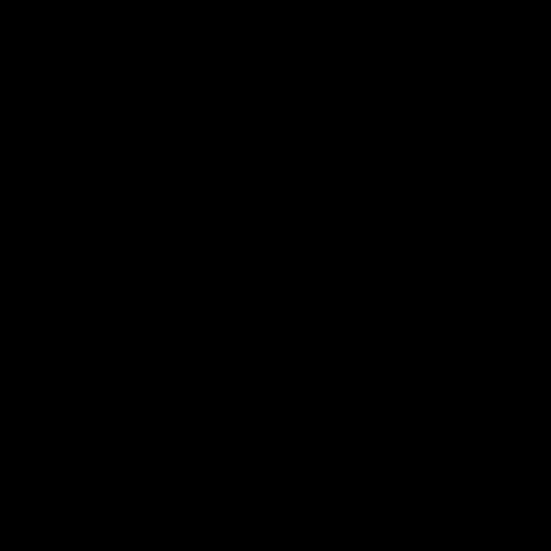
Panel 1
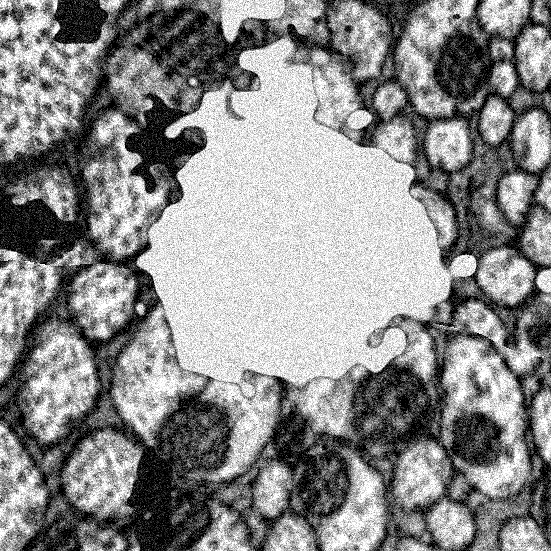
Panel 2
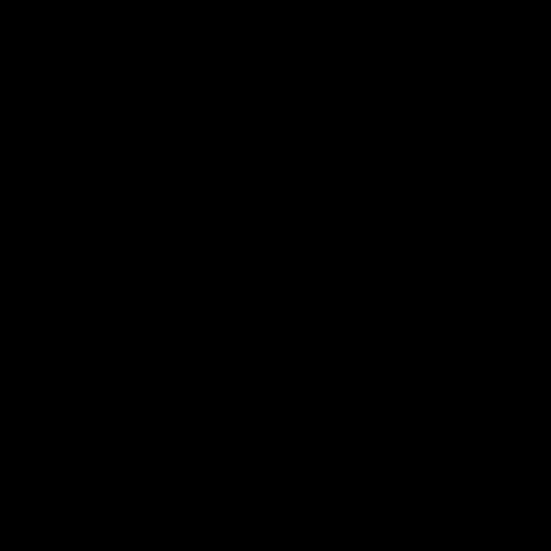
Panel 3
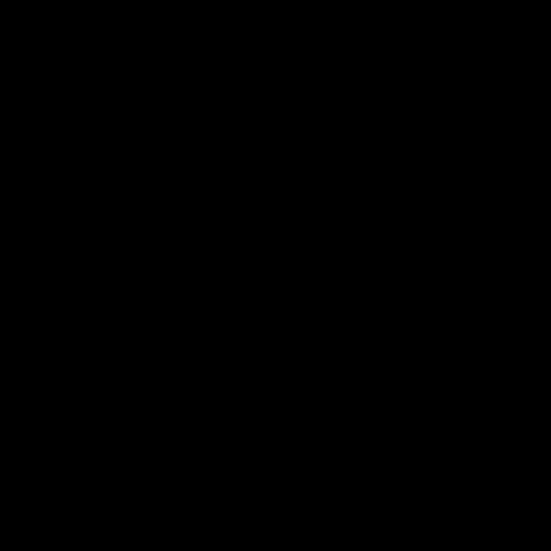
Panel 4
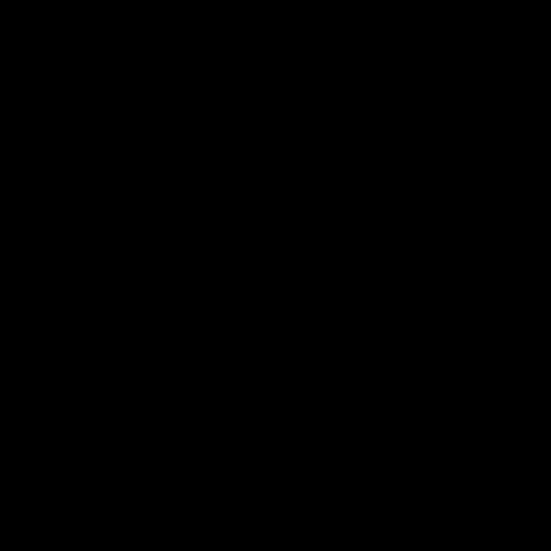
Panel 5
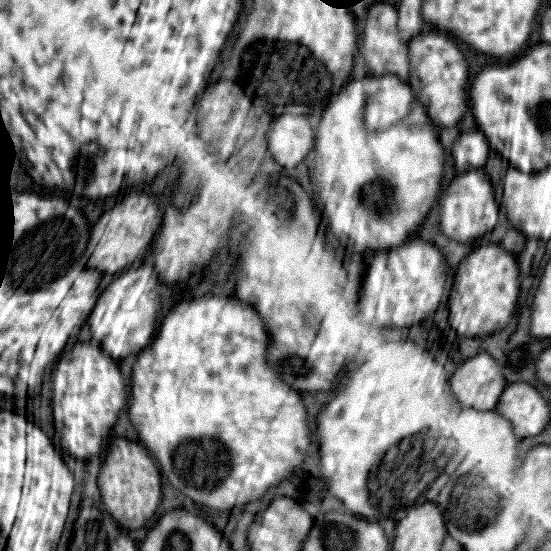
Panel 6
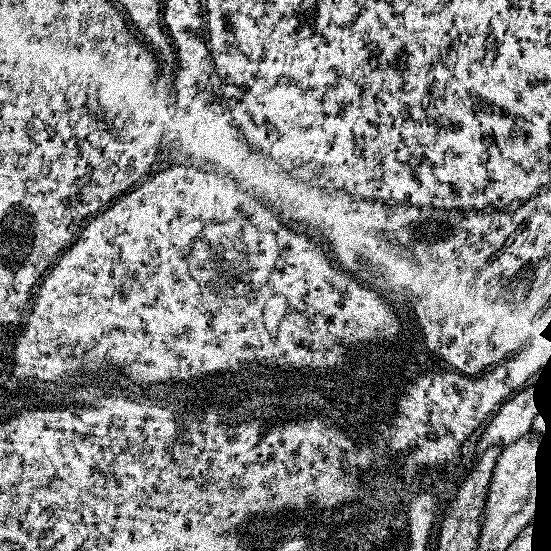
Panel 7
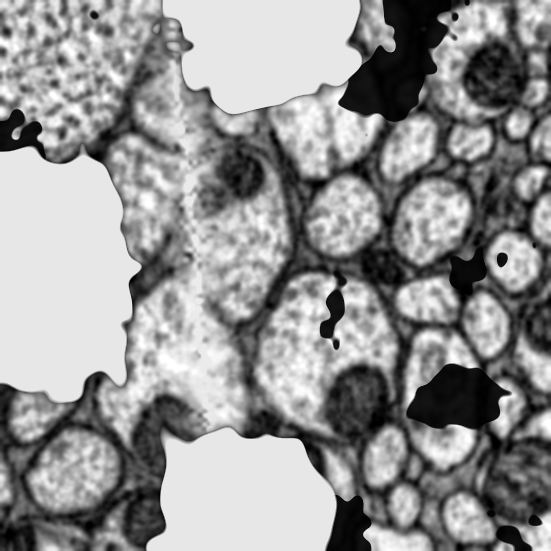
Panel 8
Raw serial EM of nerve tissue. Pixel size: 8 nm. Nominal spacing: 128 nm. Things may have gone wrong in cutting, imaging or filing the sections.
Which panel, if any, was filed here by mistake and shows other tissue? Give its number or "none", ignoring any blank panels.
7

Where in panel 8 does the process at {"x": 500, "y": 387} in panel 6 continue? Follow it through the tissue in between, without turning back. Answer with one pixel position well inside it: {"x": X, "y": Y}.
{"x": 431, "y": 299}

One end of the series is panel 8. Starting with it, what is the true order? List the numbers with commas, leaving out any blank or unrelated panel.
8, 2, 6

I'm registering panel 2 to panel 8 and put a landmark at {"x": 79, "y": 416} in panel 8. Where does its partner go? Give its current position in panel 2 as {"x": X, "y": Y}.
{"x": 93, "y": 407}

